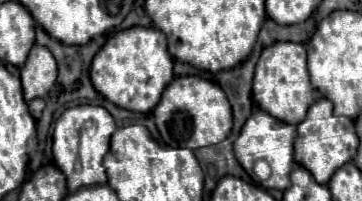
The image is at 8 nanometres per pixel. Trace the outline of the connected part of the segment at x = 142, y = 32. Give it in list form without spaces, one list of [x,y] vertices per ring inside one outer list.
[[[130,27],[112,35],[94,55],[90,79],[108,101],[134,113],[148,113],[160,101],[162,91],[174,79],[174,59],[166,49],[166,35],[156,27]]]

